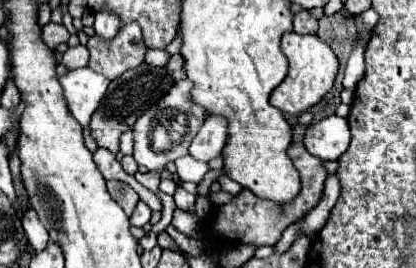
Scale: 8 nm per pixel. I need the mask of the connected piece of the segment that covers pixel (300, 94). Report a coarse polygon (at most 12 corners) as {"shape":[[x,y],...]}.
{"shape":[[283,35],[289,73],[271,105],[299,115],[331,91],[337,57],[317,35]]}

